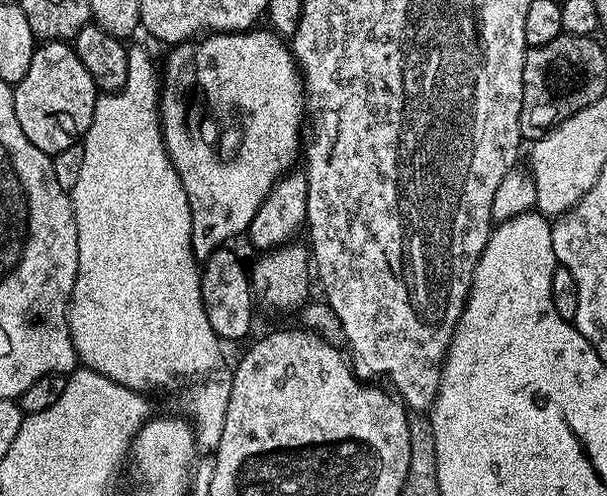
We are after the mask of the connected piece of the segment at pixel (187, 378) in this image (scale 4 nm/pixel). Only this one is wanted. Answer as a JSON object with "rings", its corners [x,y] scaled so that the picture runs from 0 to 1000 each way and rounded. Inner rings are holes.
{"rings":[[[211,95],[209,115],[213,117],[213,149],[203,179],[198,185],[178,185],[158,200],[153,246],[147,254],[143,272],[133,284],[137,300],[143,306],[143,317],[140,327],[133,327],[133,351],[127,359],[127,375],[120,375],[120,383],[114,389],[117,411],[124,417],[130,534],[127,536],[124,575],[117,587],[117,609],[110,617],[110,647],[117,659],[125,720],[133,722],[135,732],[148,738],[160,754],[173,754],[173,762],[237,794],[301,790],[301,823],[305,829],[315,831],[311,843],[321,865],[323,901],[329,909],[351,911],[362,895],[364,873],[369,867],[371,831],[376,827],[381,774],[367,774],[367,782],[328,782],[328,774],[334,774],[334,766],[341,766],[341,758],[348,758],[348,750],[366,750],[372,742],[364,710],[367,698],[356,669],[344,655],[343,635],[338,633],[336,609],[331,601],[331,577],[328,575],[331,540],[323,530],[321,514],[315,502],[315,425],[308,393],[298,375],[298,359],[292,359],[292,343],[269,296],[269,262],[262,248],[265,153],[259,143],[259,129],[255,137],[247,109],[239,99]]]}

